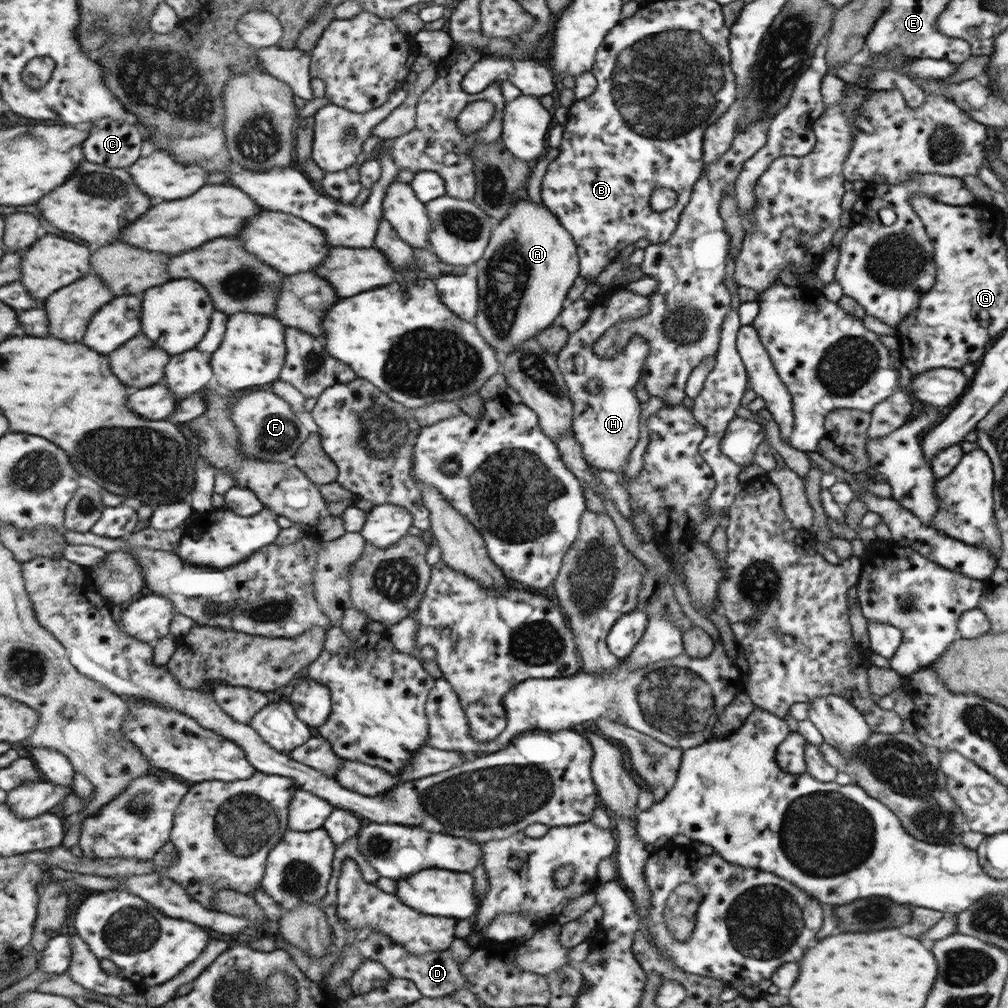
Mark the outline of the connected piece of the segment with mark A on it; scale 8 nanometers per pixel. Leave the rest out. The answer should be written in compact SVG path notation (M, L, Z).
M529 197L516 200L490 232L485 255L478 260L476 281L478 284L478 313L473 323L478 332L494 348L499 362L506 354L514 351L518 344L535 337L539 331L550 327L563 308L563 298L571 284L578 278L578 258L575 244L558 217L542 202L536 203Z

